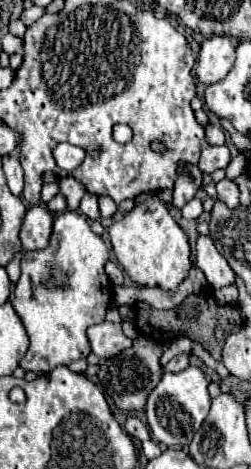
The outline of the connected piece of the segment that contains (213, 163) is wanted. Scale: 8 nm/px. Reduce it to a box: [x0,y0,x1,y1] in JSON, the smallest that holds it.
[199,145,231,173]

